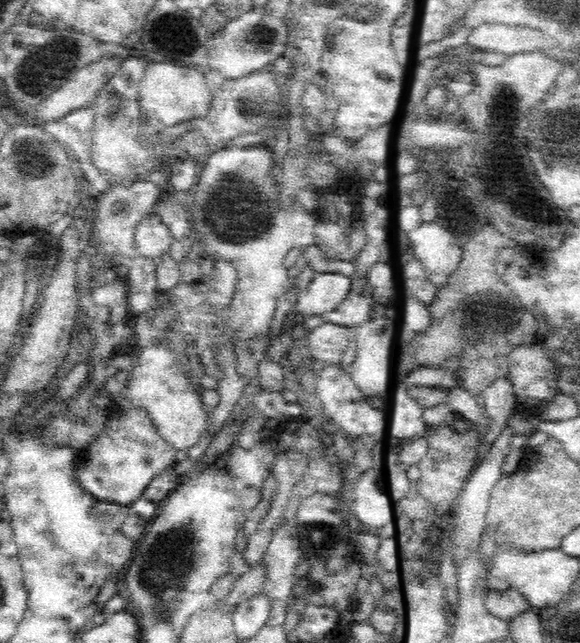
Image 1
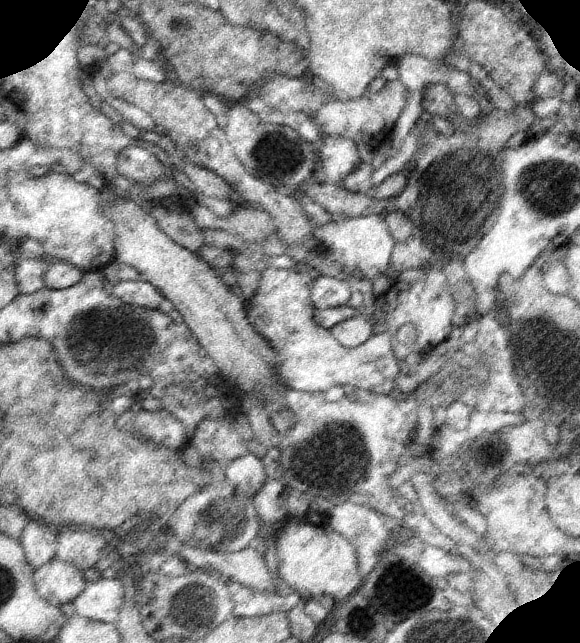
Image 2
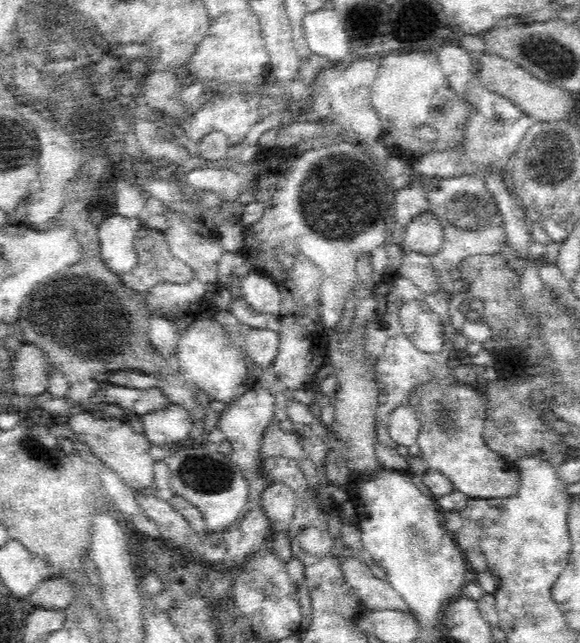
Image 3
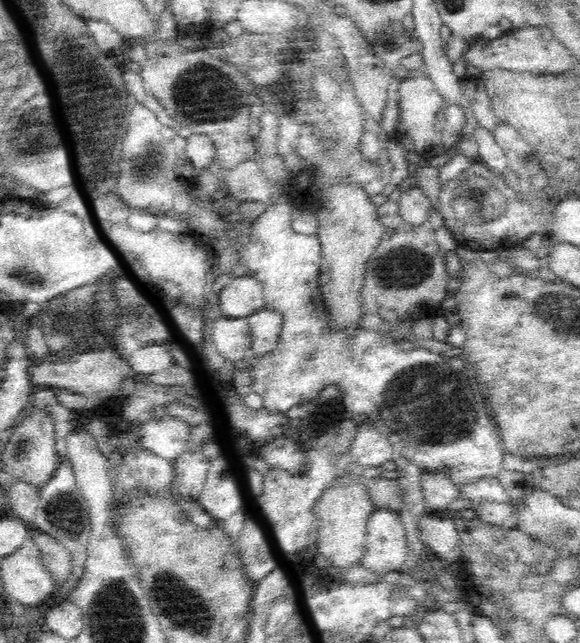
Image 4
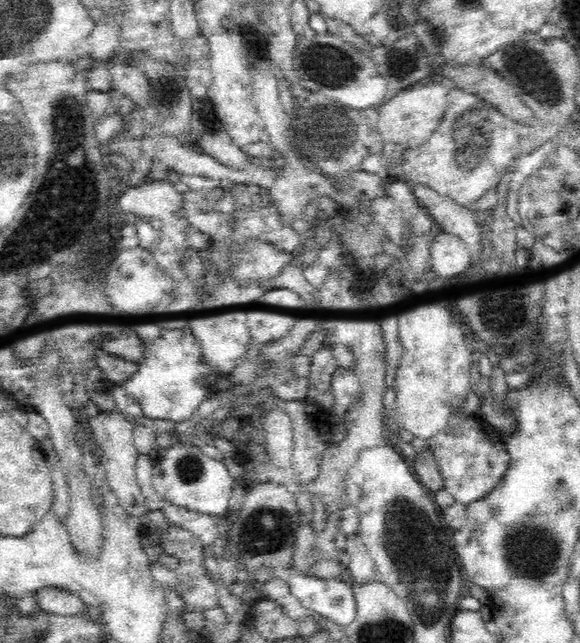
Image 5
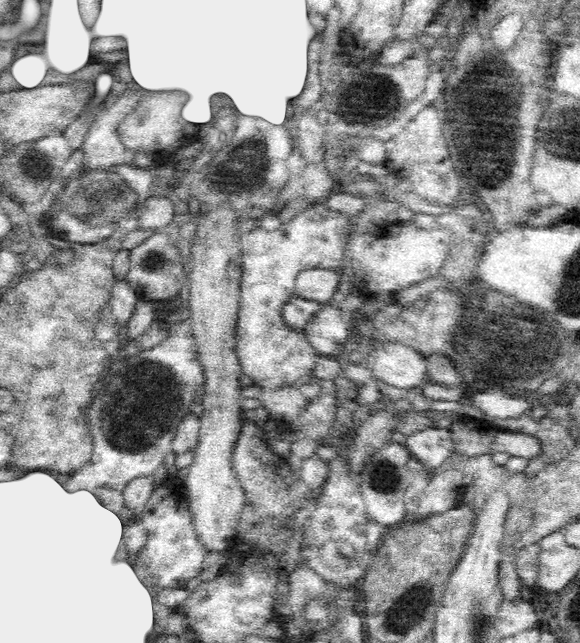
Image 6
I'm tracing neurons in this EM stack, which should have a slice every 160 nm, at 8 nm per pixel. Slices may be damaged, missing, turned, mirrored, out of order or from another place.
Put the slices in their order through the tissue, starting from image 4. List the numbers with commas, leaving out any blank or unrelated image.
4, 6, 2, 3, 1, 5

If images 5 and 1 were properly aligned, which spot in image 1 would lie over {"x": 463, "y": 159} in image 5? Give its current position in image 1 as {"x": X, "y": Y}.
{"x": 125, "y": 144}

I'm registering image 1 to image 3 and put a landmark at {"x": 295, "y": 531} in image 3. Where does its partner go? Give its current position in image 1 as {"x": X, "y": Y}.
{"x": 300, "y": 539}

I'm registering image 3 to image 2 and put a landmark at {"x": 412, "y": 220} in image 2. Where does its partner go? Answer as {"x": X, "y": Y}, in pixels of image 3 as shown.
{"x": 139, "y": 341}

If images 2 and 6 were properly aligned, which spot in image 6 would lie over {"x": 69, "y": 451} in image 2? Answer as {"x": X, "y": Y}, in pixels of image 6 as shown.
{"x": 53, "y": 352}

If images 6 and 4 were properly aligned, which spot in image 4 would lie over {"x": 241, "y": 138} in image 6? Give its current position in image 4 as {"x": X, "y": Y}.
{"x": 347, "y": 138}

